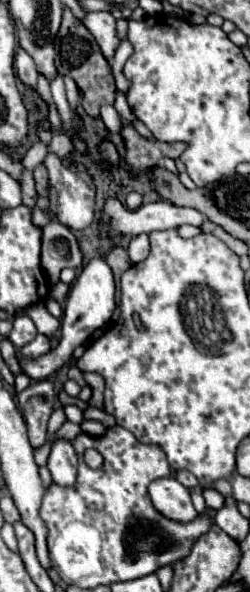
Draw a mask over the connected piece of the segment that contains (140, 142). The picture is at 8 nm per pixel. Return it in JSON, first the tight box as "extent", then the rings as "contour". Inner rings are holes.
{"extent":[122,126,186,172],"contour":[[[126,126],[122,136],[128,142],[126,162],[140,172],[148,172],[164,156],[178,158],[186,148],[184,144],[166,144],[166,142],[158,142],[158,140],[148,140],[148,138],[140,136],[132,126]]]}

